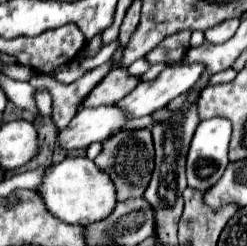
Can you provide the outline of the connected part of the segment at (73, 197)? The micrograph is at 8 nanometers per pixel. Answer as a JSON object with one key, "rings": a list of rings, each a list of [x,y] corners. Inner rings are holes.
{"rings":[[[66,157],[62,163],[50,165],[38,191],[50,213],[66,223],[78,223],[84,227],[106,219],[118,203],[112,179],[108,179],[104,171],[96,169],[94,161],[88,157]]]}

